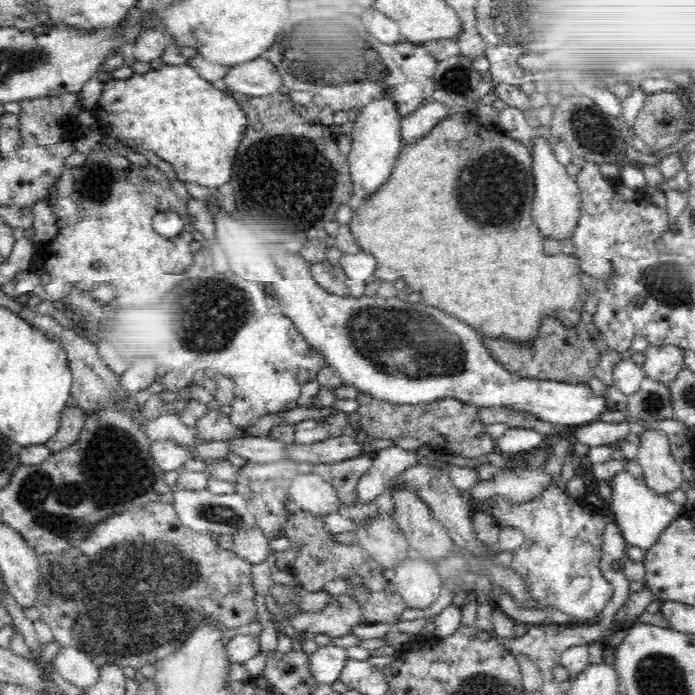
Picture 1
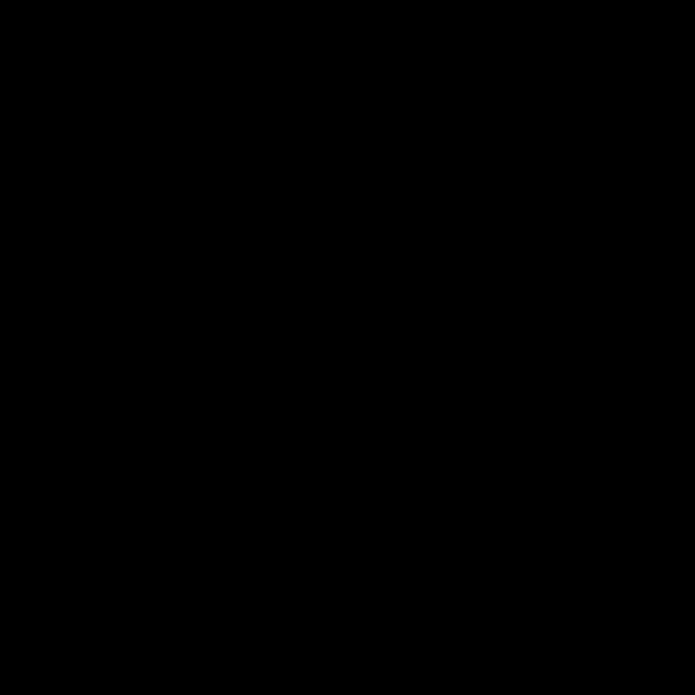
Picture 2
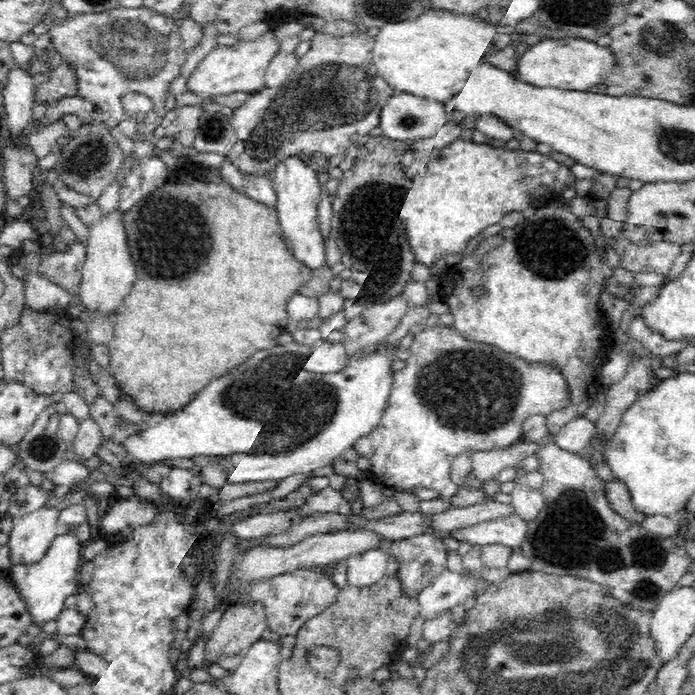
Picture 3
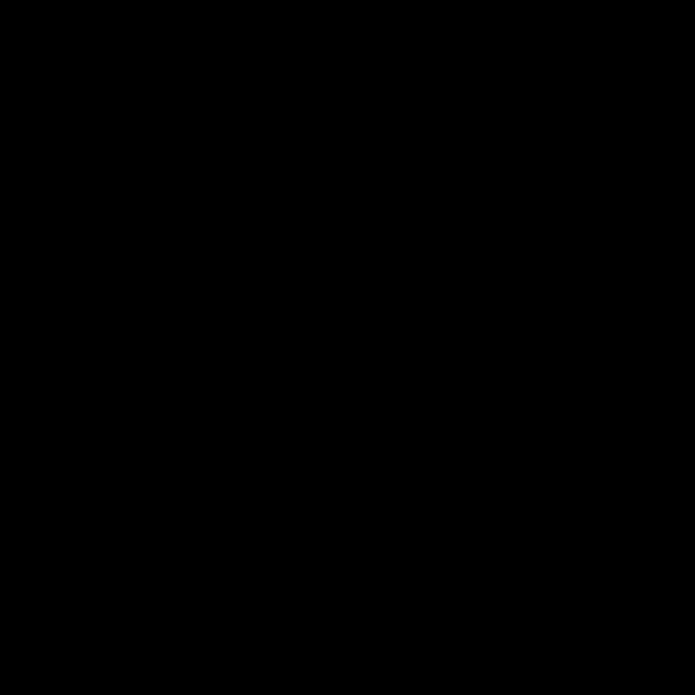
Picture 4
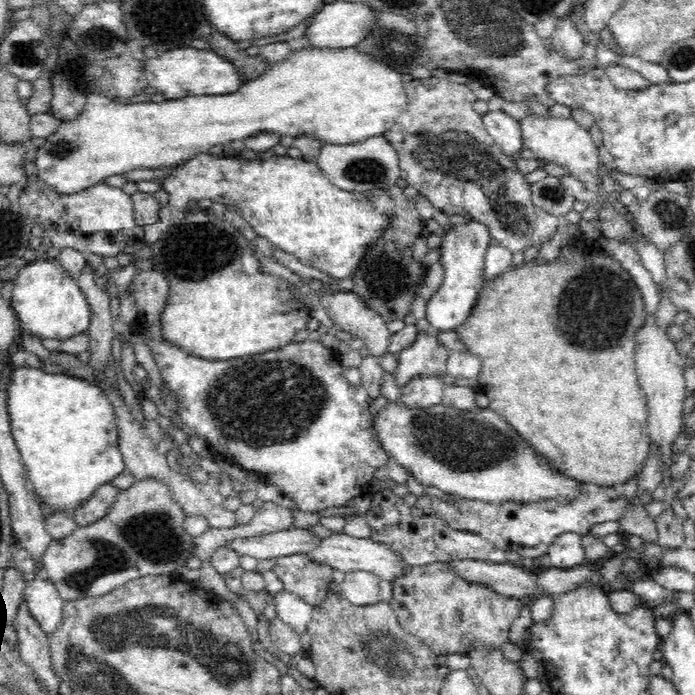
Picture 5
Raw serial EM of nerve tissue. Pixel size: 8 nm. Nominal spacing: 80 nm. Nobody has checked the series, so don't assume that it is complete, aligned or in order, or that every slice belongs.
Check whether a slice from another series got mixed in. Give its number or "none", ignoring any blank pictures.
none

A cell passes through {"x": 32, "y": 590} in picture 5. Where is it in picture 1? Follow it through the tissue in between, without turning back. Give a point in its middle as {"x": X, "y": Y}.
{"x": 18, "y": 563}

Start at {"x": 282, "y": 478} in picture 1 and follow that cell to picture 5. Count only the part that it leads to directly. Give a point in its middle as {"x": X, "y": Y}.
{"x": 298, "y": 574}

